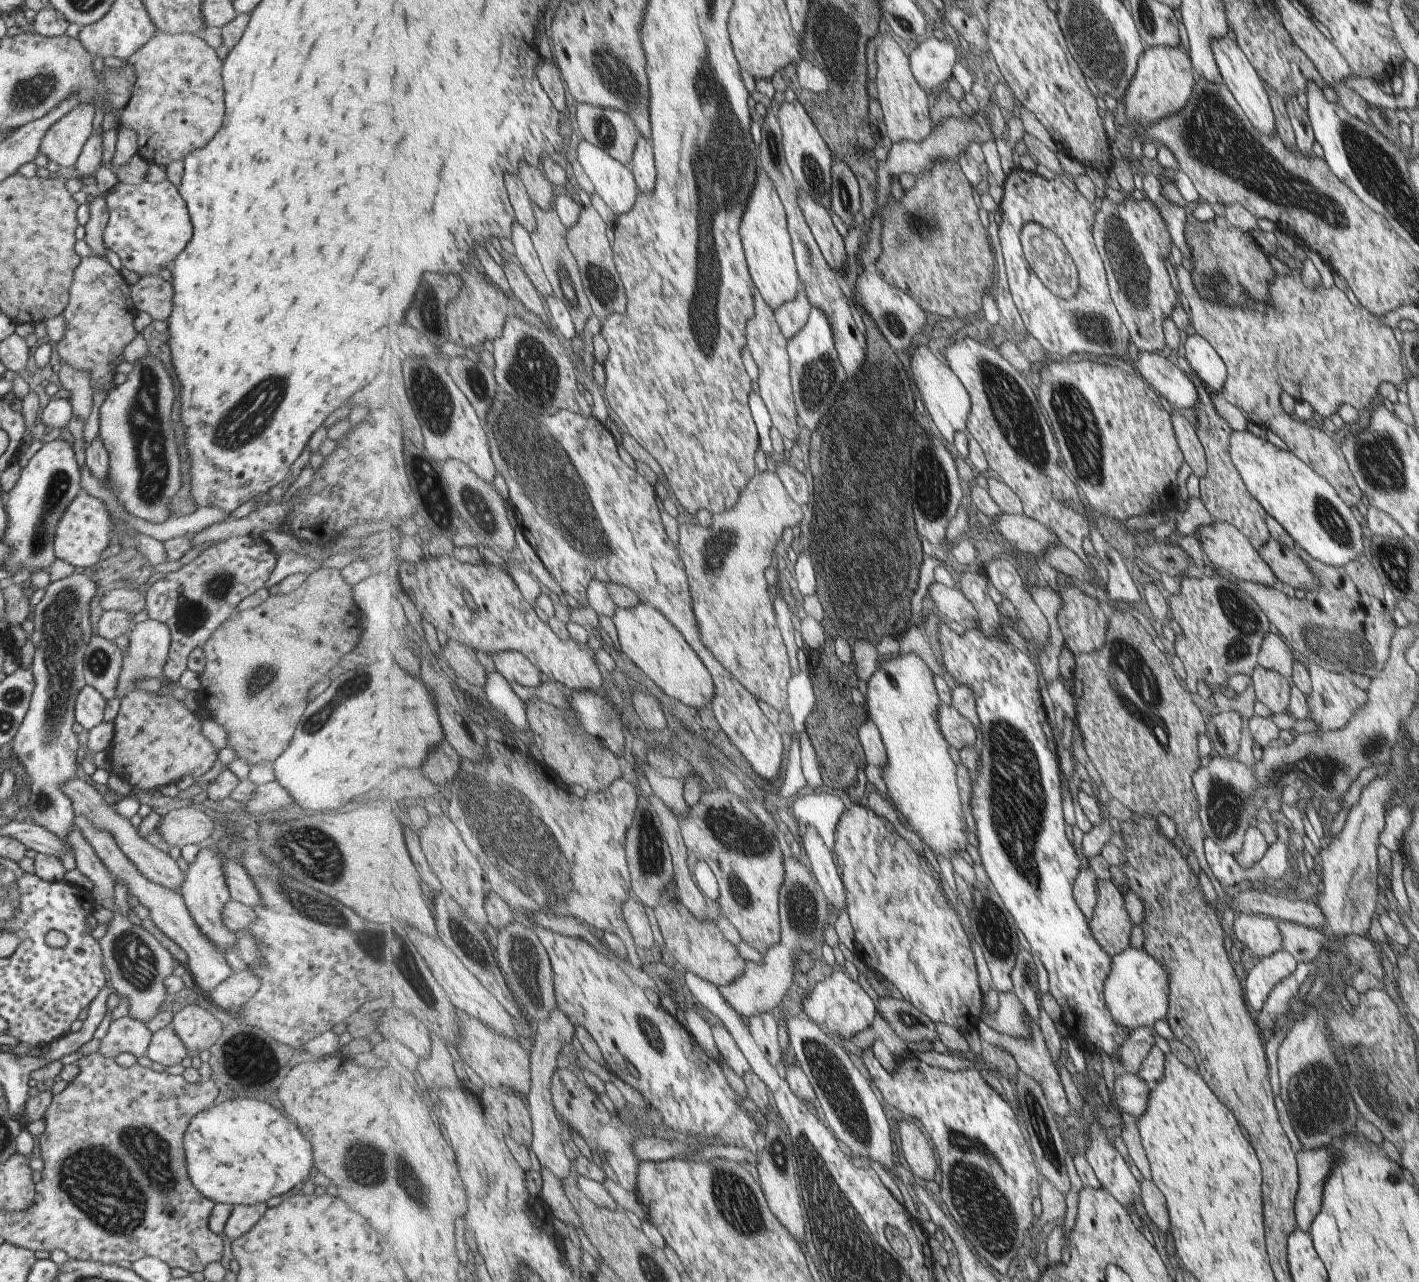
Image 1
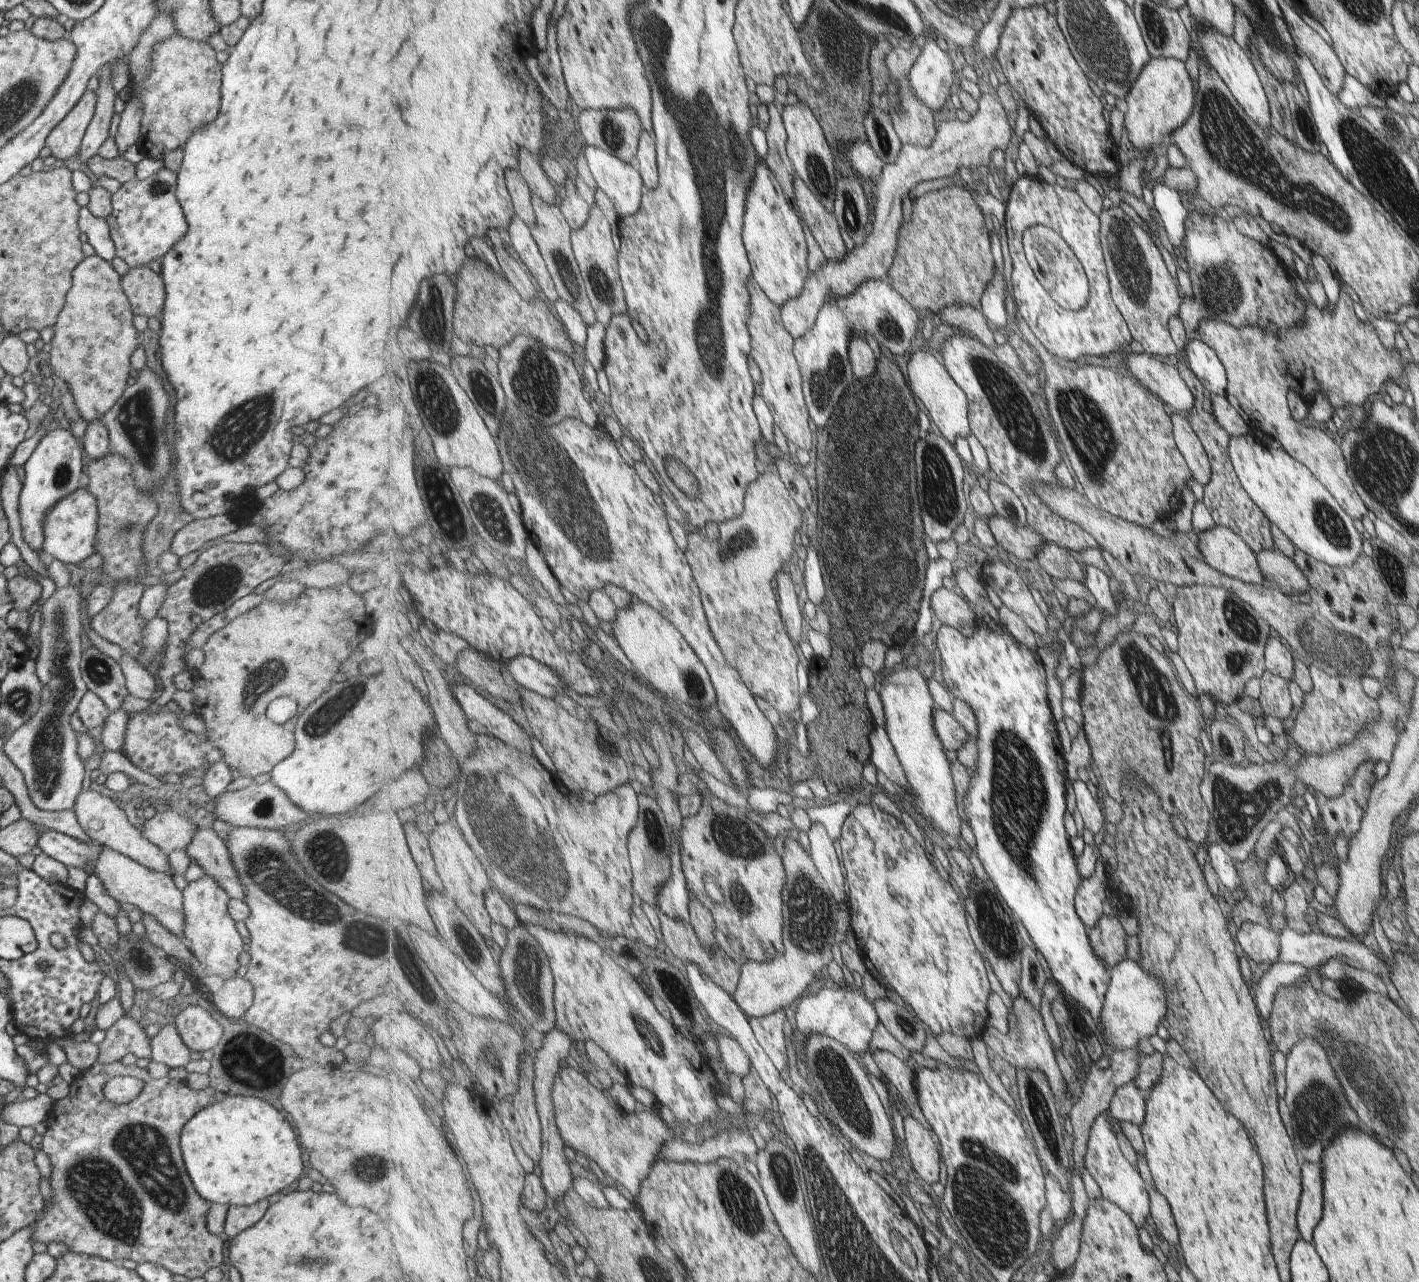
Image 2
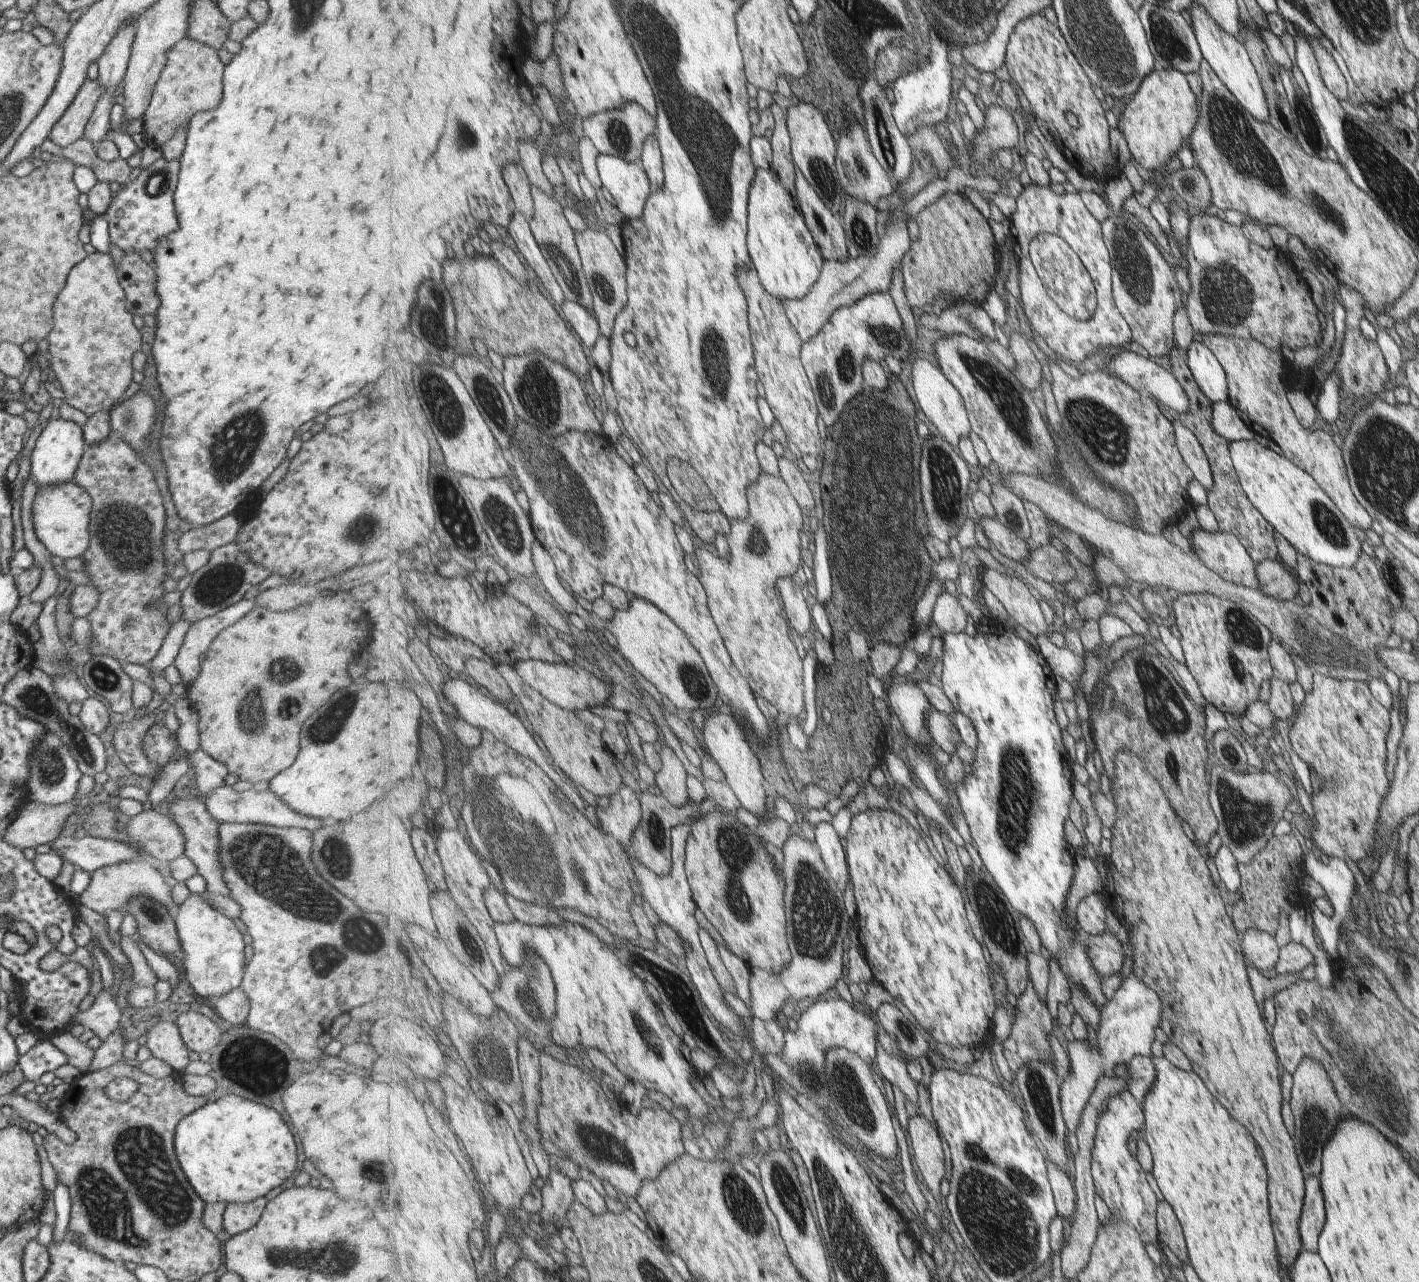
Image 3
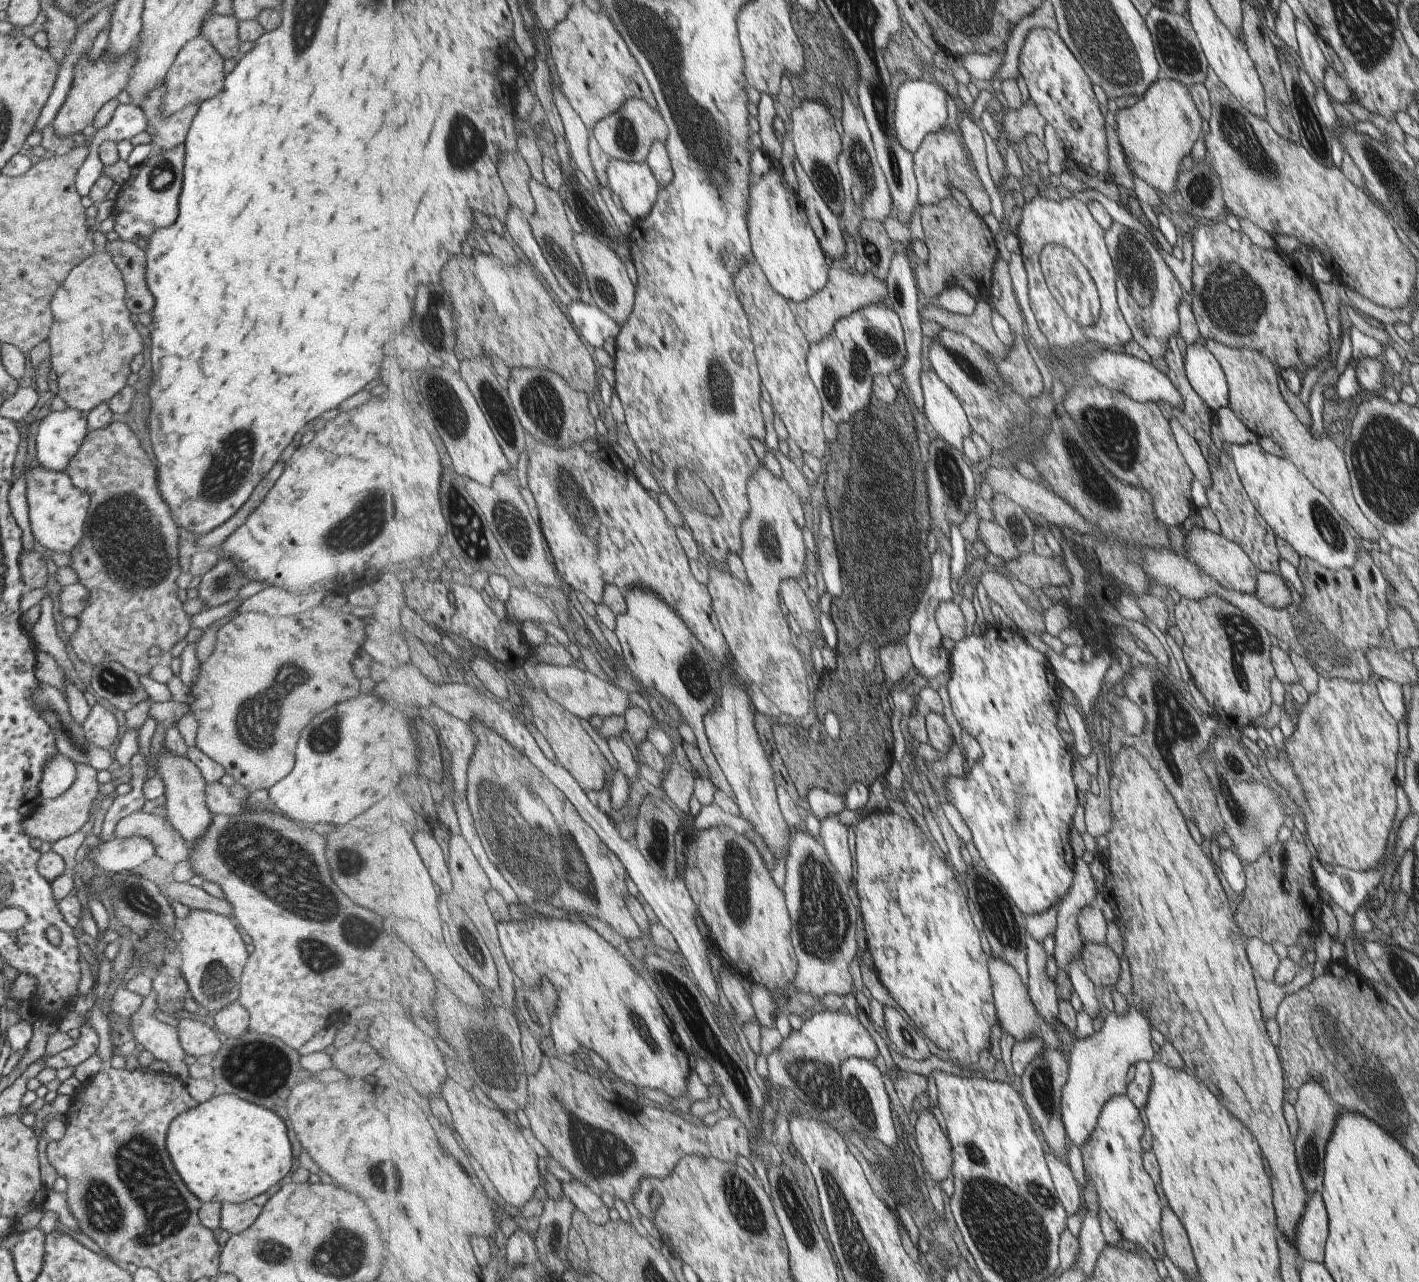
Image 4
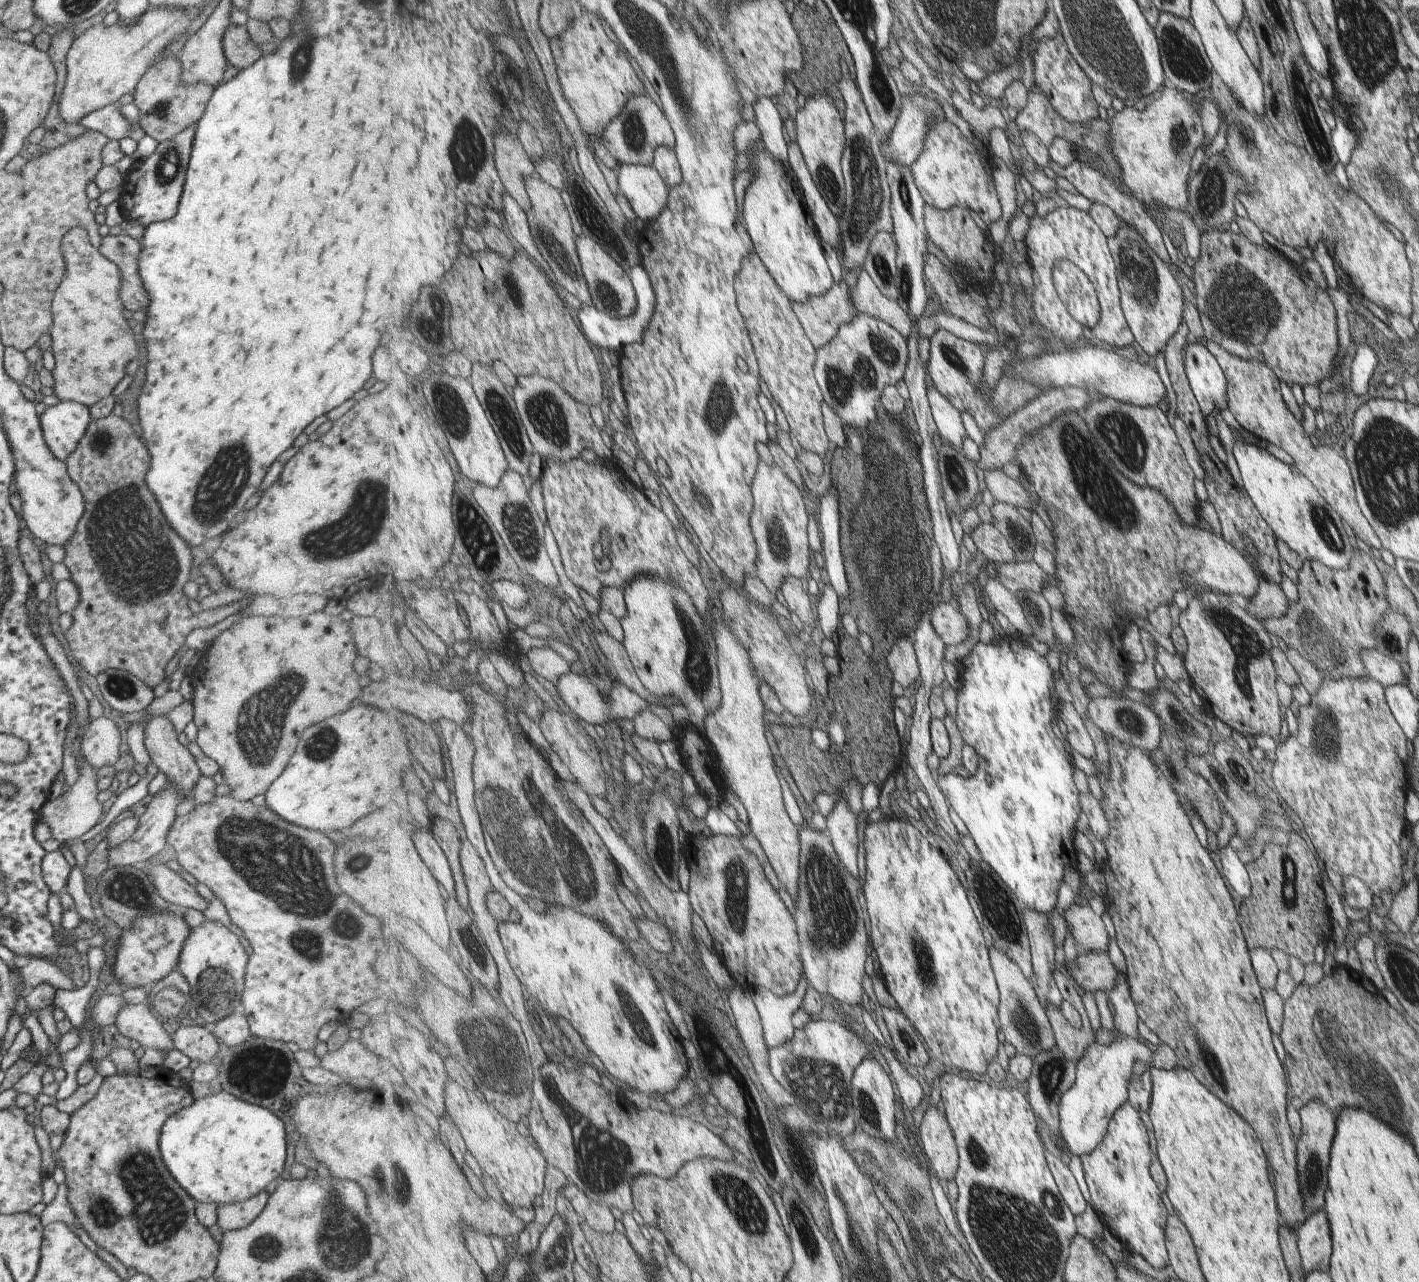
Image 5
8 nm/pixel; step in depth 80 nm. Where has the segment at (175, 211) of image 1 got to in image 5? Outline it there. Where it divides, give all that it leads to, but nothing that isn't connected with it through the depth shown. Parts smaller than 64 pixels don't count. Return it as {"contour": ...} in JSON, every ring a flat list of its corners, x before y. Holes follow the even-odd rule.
{"contour":[[195,124,185,127,172,136,172,139,158,142,154,151,145,160,132,162,117,199,125,220,135,220,145,228,155,221,171,218,175,214,192,151,194,130]]}

